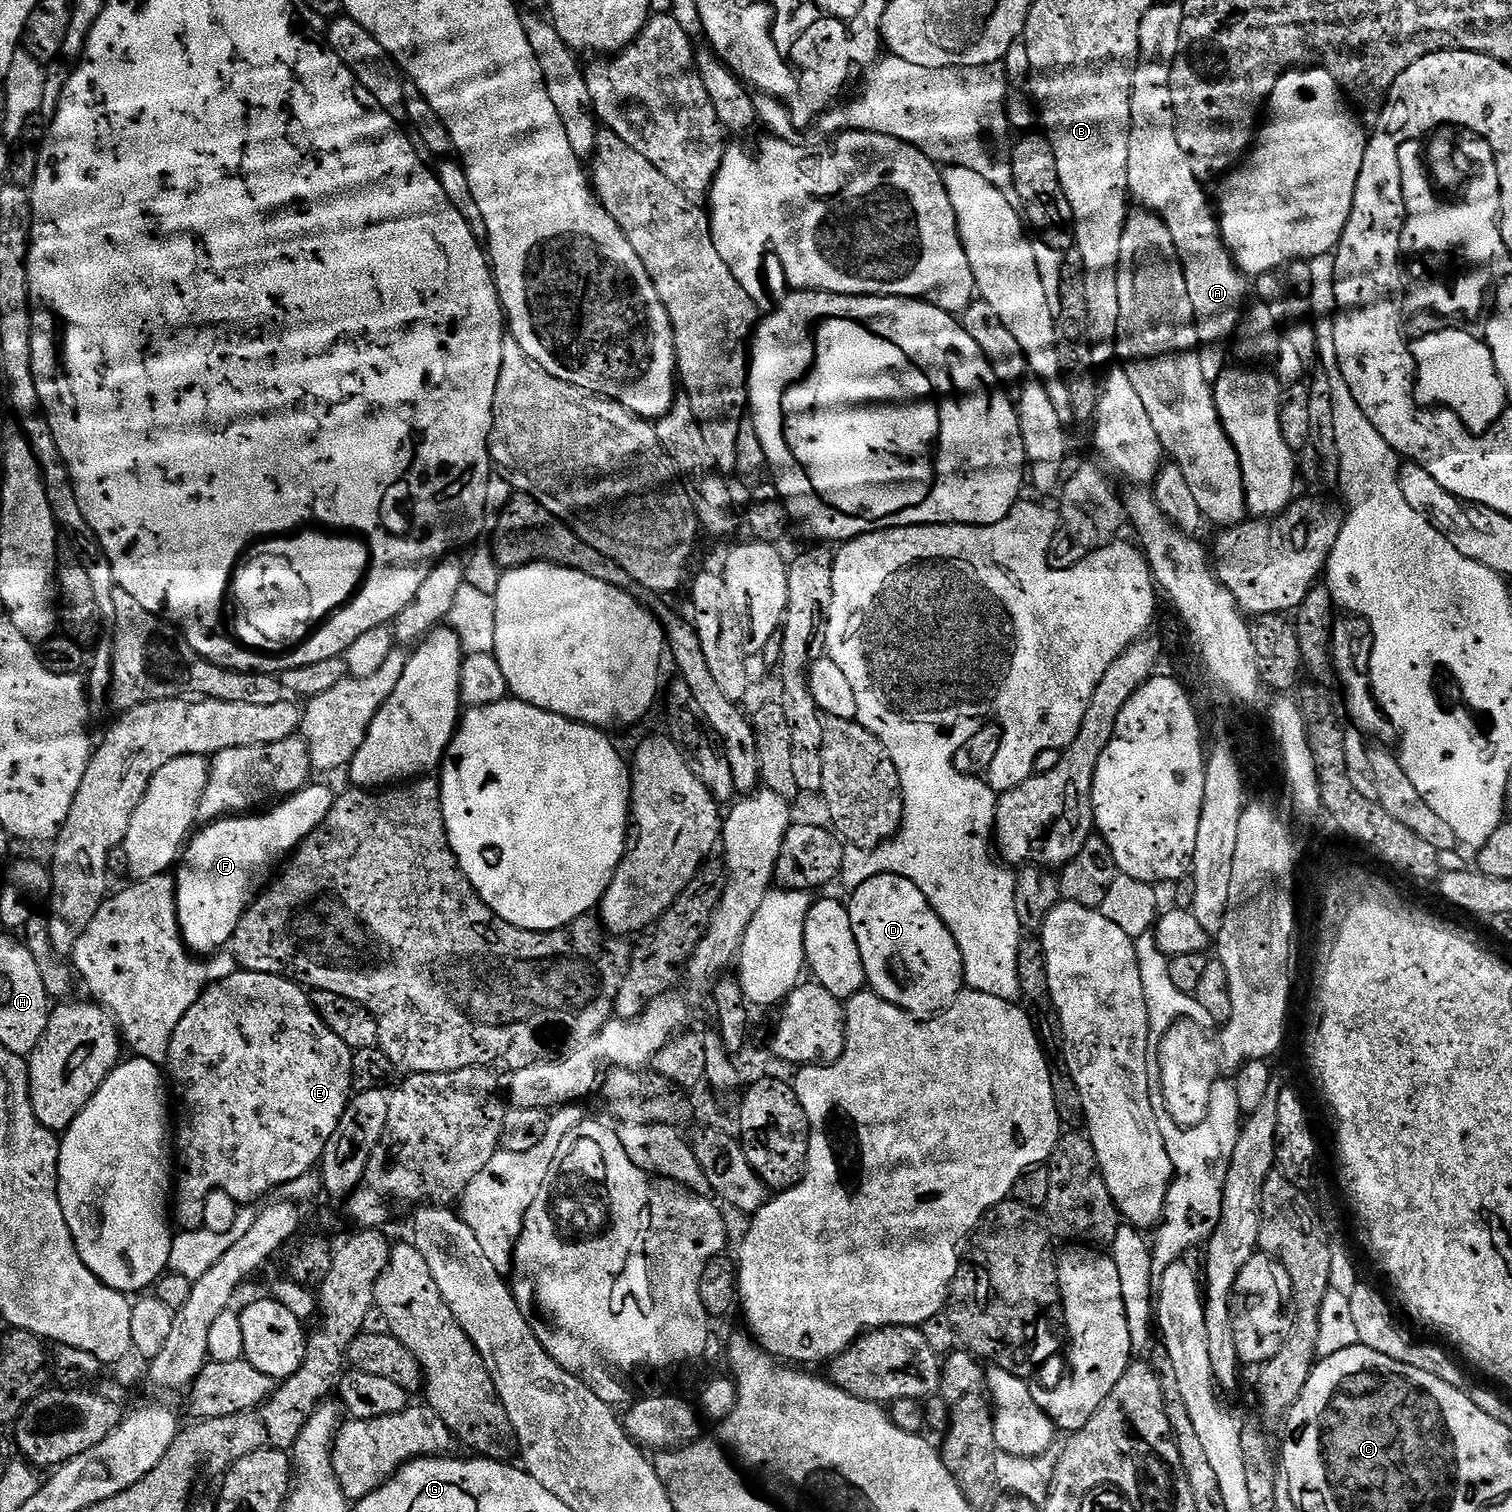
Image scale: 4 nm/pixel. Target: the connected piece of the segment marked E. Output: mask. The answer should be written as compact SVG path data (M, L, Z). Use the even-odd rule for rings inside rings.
M238 970L234 974L230 974L230 978L220 980L216 984L210 984L205 988L204 993L198 998L198 1002L194 1002L194 1006L190 1006L190 1010L186 1010L184 1017L178 1022L178 1026L174 1030L174 1034L170 1038L170 1050L168 1051L168 1063L166 1065L166 1076L170 1081L171 1091L174 1093L174 1224L177 1229L191 1230L203 1225L204 1222L204 1203L211 1192L225 1192L230 1194L230 1198L234 1198L237 1205L252 1206L267 1194L271 1188L279 1189L281 1186L294 1182L298 1178L302 1178L302 1174L313 1171L324 1159L324 1151L326 1150L326 1142L330 1142L330 1138L334 1134L334 1130L338 1130L338 1122L342 1118L342 1114L346 1110L348 1101L353 1095L351 1074L353 1049L346 1046L346 1042L342 1042L342 1038L338 1038L338 1034L334 1034L334 1030L330 1030L330 1026L326 1026L326 1022L322 1022L322 1018L317 1014L316 1007L312 1005L312 997L303 987L295 984L292 980L288 980L284 975L276 975L274 973L254 973Z

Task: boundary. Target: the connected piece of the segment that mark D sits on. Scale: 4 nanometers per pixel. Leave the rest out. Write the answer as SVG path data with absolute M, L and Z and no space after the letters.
M878 874L862 882L862 886L851 889L850 896L852 900L847 901L850 926L862 954L867 987L886 1002L917 1018L931 1018L950 1007L957 994L966 988L962 950L958 950L958 942L954 942L954 934L950 934L946 922L942 922L930 902L926 902L922 890L901 876Z

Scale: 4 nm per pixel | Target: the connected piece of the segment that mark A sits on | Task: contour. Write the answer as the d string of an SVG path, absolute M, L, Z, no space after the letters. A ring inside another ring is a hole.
M1153 3L1152 9L1144 15L1138 30L1140 53L1132 70L1132 97L1130 98L1130 158L1128 159L1128 191L1131 199L1136 200L1141 209L1155 212L1170 230L1170 238L1180 255L1180 265L1186 278L1186 291L1190 294L1190 306L1194 306L1194 322L1198 334L1198 351L1202 378L1215 382L1226 371L1229 363L1230 348L1224 343L1235 337L1240 326L1242 313L1245 311L1244 299L1250 296L1250 284L1243 272L1236 267L1224 240L1220 237L1220 226L1214 215L1214 208L1208 205L1208 196L1204 193L1205 185L1197 180L1186 154L1178 147L1178 134L1172 113L1170 98L1170 70L1172 60L1178 54L1178 38L1182 30L1184 17L1183 3Z

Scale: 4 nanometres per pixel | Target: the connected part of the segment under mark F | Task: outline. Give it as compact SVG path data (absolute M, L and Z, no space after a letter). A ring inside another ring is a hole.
M309 783L307 788L295 792L293 796L285 796L267 810L260 810L255 814L233 814L205 823L204 829L200 833L197 831L187 841L174 872L176 913L185 948L196 954L215 954L231 941L234 930L238 930L242 914L269 883L273 875L272 867L276 863L279 865L285 857L295 852L296 847L324 821L326 814L330 814L334 792L326 785L316 783Z

